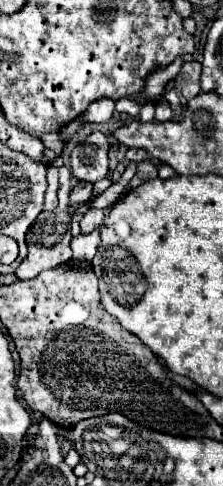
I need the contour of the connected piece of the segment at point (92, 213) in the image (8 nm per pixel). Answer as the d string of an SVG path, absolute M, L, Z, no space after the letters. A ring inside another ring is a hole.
M89 208L89 210L83 214L81 222L79 222L81 232L83 232L83 234L91 234L95 228L99 228L99 226L103 224L103 218L105 218L103 210L99 210L99 208Z

